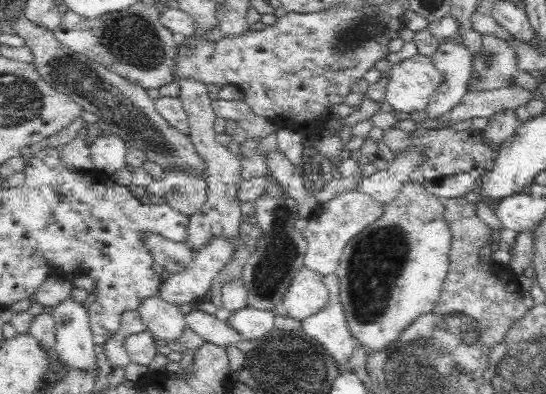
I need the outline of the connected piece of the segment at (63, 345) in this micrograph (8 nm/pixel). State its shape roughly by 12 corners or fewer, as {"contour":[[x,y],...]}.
{"contour":[[53,308],[55,348],[66,370],[99,372],[88,308]]}

